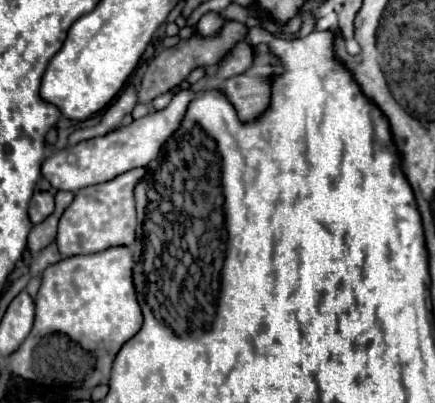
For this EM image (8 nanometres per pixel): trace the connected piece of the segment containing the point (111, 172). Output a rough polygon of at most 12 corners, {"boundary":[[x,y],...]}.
{"boundary":[[193,90],[169,106],[51,154],[41,174],[81,190],[149,166]]}

